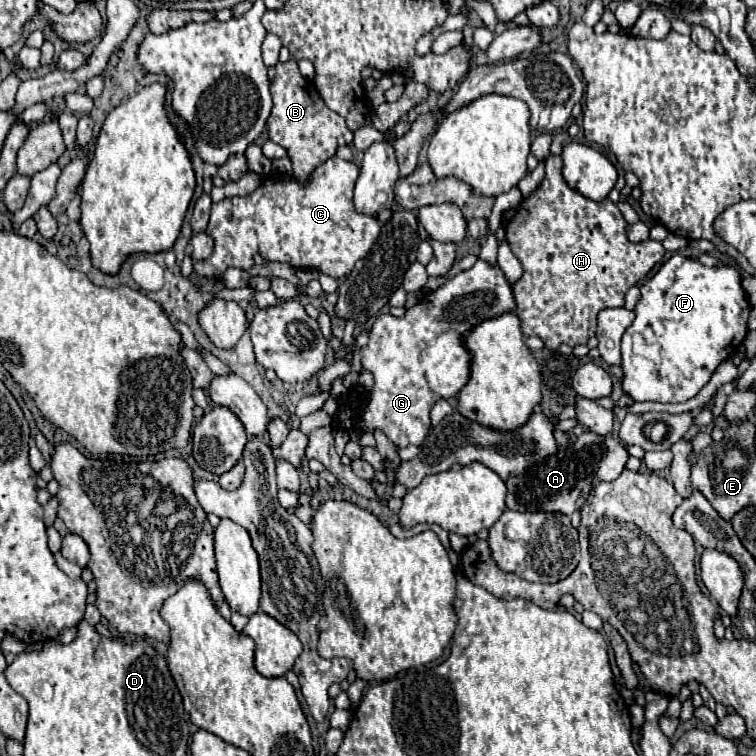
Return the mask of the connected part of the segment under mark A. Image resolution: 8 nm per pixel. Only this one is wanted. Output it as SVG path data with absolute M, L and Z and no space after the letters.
M585 430L581 436L575 438L571 448L559 448L557 454L545 458L541 464L529 468L523 474L511 474L505 480L505 504L509 510L519 512L561 512L569 516L575 510L581 510L589 492L599 482L615 480L623 472L627 458L629 454L619 440Z

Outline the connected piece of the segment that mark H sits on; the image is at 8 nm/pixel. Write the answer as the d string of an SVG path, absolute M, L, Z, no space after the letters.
M549 156L545 160L545 178L539 188L525 198L507 228L507 242L513 254L523 266L523 276L513 284L513 294L517 302L515 314L521 320L523 336L539 336L549 350L557 350L561 344L577 346L587 344L595 336L597 312L601 308L623 306L625 292L645 280L649 270L663 260L665 248L661 242L631 242L627 238L627 222L619 208L609 200L593 202L579 192L571 190L561 176L561 158Z

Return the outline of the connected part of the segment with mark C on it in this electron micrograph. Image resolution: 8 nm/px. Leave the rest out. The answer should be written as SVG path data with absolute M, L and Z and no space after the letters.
M337 156L329 158L321 166L315 168L307 186L299 184L295 178L277 178L269 176L263 184L249 196L233 196L215 202L211 208L211 220L207 226L207 234L215 238L215 250L207 260L193 262L195 274L205 278L219 280L225 268L251 268L255 264L255 254L259 254L267 262L285 262L293 268L301 270L317 270L329 274L333 278L343 278L349 274L357 260L361 260L377 240L381 232L381 222L373 216L365 216L355 212L353 208L353 186L359 176L359 166L355 162L339 160Z

